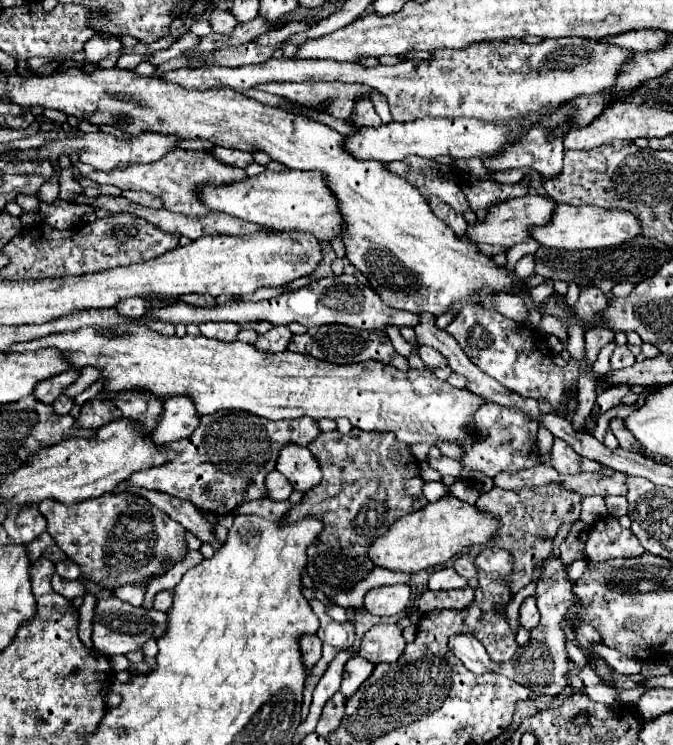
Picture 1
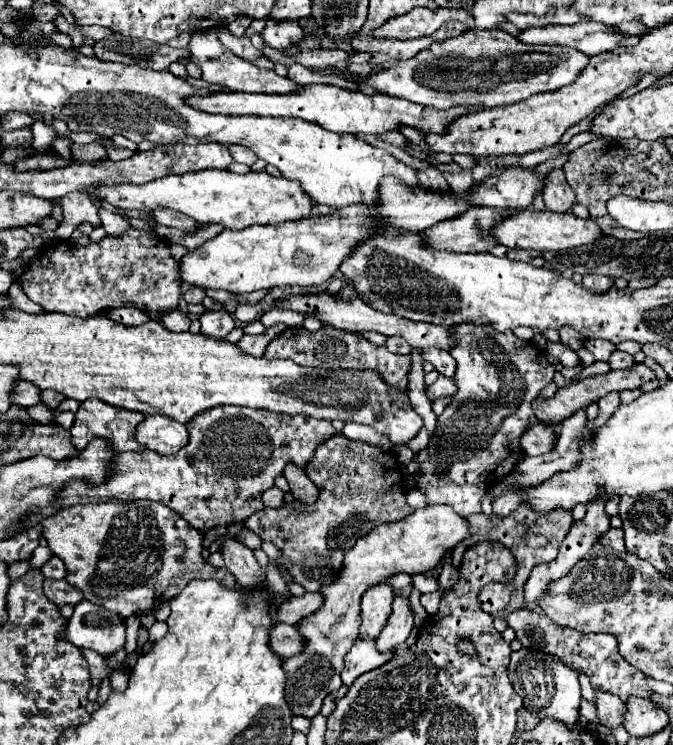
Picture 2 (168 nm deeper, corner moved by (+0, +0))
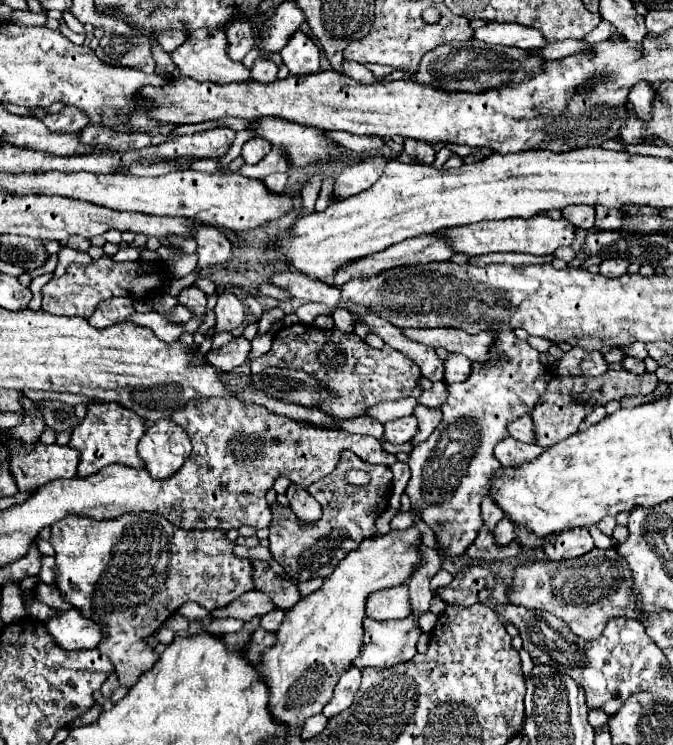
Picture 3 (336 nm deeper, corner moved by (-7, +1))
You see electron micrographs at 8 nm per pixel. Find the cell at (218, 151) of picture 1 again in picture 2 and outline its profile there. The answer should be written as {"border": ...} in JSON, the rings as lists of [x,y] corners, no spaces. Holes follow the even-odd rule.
{"border":[[[230,145],[230,147],[228,147],[228,151],[230,151],[230,155],[234,157],[234,161],[238,161],[238,163],[254,165],[254,163],[256,163],[256,159],[258,159],[250,149],[246,149],[246,147],[242,147],[242,145]]]}

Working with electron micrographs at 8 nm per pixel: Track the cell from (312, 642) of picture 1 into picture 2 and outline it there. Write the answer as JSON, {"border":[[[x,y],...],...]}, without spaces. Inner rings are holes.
{"border":[[[278,623],[270,635],[270,643],[272,643],[272,649],[282,655],[284,659],[288,657],[294,657],[294,655],[300,655],[304,651],[304,635],[300,633],[298,625],[284,625],[284,623]]]}

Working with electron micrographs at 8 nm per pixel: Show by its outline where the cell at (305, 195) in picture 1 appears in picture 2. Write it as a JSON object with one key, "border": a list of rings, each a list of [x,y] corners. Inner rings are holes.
{"border":[[[196,171],[196,173],[184,173],[184,175],[168,175],[164,179],[150,181],[146,185],[114,185],[114,187],[98,187],[88,189],[86,193],[94,193],[98,199],[106,199],[110,205],[120,209],[144,209],[150,211],[154,207],[168,207],[174,211],[180,211],[188,217],[192,217],[198,223],[220,223],[226,229],[246,229],[250,225],[276,225],[284,221],[296,221],[310,217],[312,211],[312,197],[304,193],[298,185],[298,181],[288,181],[286,177],[274,177],[266,171],[250,171],[246,175],[236,175],[232,171]]]}

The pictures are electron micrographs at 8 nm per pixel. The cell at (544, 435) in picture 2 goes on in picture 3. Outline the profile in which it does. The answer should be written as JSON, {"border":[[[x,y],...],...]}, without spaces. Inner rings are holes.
{"border":[[[521,416],[521,418],[513,420],[507,426],[507,432],[515,440],[519,440],[519,442],[527,442],[527,444],[535,442],[535,432],[533,432],[533,420],[531,420],[531,416]]]}

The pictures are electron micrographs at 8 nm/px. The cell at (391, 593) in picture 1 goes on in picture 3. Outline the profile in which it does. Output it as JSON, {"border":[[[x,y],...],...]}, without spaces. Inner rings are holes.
{"border":[[[401,584],[401,586],[395,586],[395,588],[385,588],[385,590],[373,592],[367,598],[367,612],[365,614],[373,620],[407,618],[411,614],[407,586]]]}

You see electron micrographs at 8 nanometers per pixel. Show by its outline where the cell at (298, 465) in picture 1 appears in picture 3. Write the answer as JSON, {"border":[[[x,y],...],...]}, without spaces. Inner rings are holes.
{"border":[[[291,484],[285,496],[289,498],[289,508],[295,512],[295,516],[299,516],[299,520],[303,520],[303,522],[319,520],[321,504],[307,490]]]}

